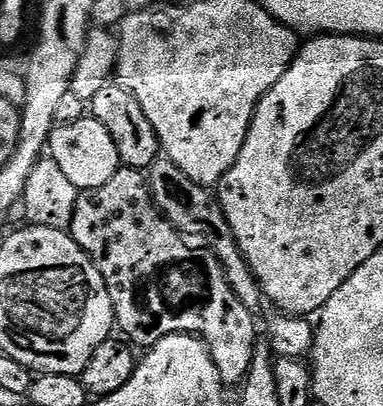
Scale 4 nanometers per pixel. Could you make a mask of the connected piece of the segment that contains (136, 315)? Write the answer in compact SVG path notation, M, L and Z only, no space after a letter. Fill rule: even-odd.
M122 167L115 171L115 175L111 175L111 179L107 179L107 183L103 183L103 187L80 190L67 229L73 242L93 260L99 275L103 275L103 283L107 283L107 295L111 295L116 328L120 332L122 329L126 333L124 336L134 346L152 347L165 337L189 333L193 337L200 337L209 348L223 386L237 387L244 382L251 367L253 351L259 344L254 314L246 305L239 303L235 293L229 289L217 258L204 247L192 249L177 226L172 225L157 210L149 193L146 174L142 170Z

